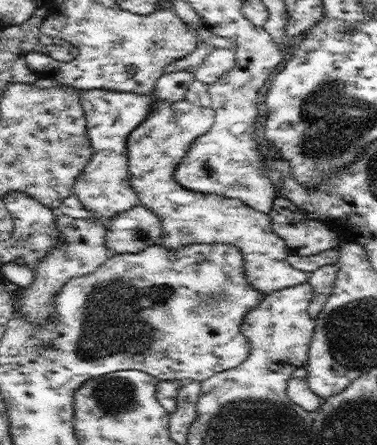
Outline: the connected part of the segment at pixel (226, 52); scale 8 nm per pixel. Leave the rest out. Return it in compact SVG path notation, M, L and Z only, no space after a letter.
M214 48L204 62L192 70L194 80L210 86L212 82L220 80L228 70L232 70L232 66L236 64L236 54L234 48Z

